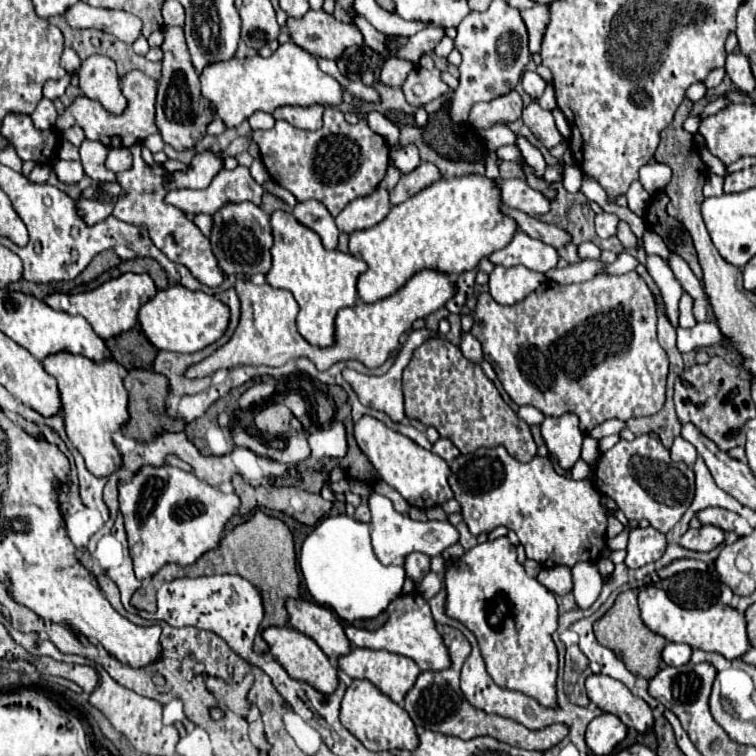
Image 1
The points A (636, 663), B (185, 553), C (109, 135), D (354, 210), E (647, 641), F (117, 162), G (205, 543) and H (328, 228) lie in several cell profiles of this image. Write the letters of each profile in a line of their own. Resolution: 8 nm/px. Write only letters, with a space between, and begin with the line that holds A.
A E
B G
C
D
F
H

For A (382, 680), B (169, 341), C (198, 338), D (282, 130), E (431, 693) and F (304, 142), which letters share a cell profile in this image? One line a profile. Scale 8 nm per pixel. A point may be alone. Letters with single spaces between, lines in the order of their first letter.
A
B C
D F
E

